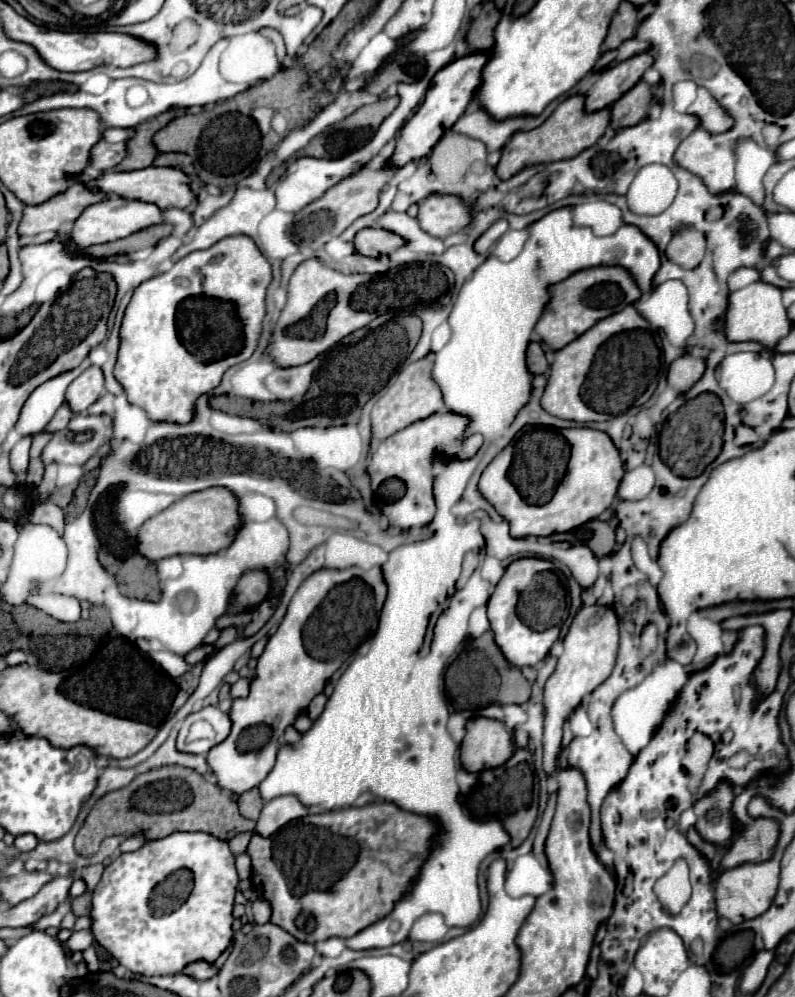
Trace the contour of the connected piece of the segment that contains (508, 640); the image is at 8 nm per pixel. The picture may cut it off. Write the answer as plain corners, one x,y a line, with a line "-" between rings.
519,558
507,566
503,578
489,598
487,614
491,630
495,632
495,642
513,666
535,666
537,662
545,660
561,632
561,622
567,606
565,596
569,603
571,598
565,592
565,586
553,562
543,558

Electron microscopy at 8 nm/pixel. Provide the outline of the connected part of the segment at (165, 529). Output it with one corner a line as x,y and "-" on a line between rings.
207,488
193,492
149,518
139,530
139,552
157,562
175,554
215,554
229,548
241,528
239,500
227,488

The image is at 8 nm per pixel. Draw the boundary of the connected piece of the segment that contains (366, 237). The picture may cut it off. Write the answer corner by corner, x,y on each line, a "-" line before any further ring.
365,228
355,236
355,248
363,256
389,256
403,246
401,236
383,228

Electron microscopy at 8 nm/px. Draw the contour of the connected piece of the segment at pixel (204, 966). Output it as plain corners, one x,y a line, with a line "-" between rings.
229,946
213,964
207,964
207,962
193,962
191,966
187,966
185,970
191,970
193,974
195,974
195,978
197,980
207,980
207,978
213,978
219,970
221,970
221,966
223,966
223,962
227,960
227,956
229,956
229,952
233,950
233,946

